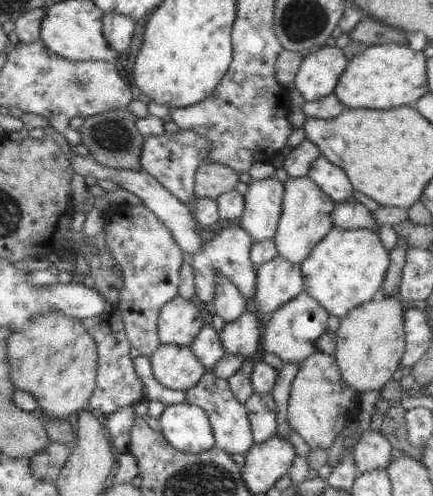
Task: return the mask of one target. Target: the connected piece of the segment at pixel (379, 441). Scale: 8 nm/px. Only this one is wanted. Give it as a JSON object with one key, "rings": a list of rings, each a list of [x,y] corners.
{"rings":[[[371,428],[363,431],[352,449],[357,470],[360,474],[377,469],[386,469],[392,463],[395,450],[380,431]]]}

